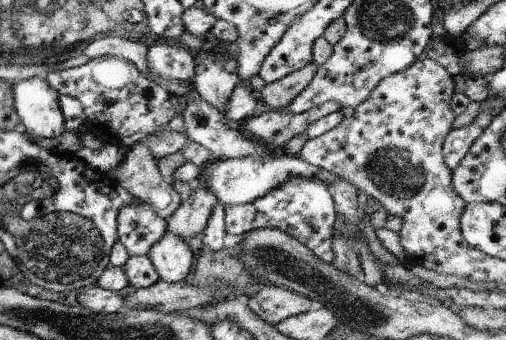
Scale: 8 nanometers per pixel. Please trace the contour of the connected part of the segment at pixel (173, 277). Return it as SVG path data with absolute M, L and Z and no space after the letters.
M166 232L159 242L151 246L148 257L155 267L158 280L175 284L185 280L191 272L194 256L187 243L181 236Z

